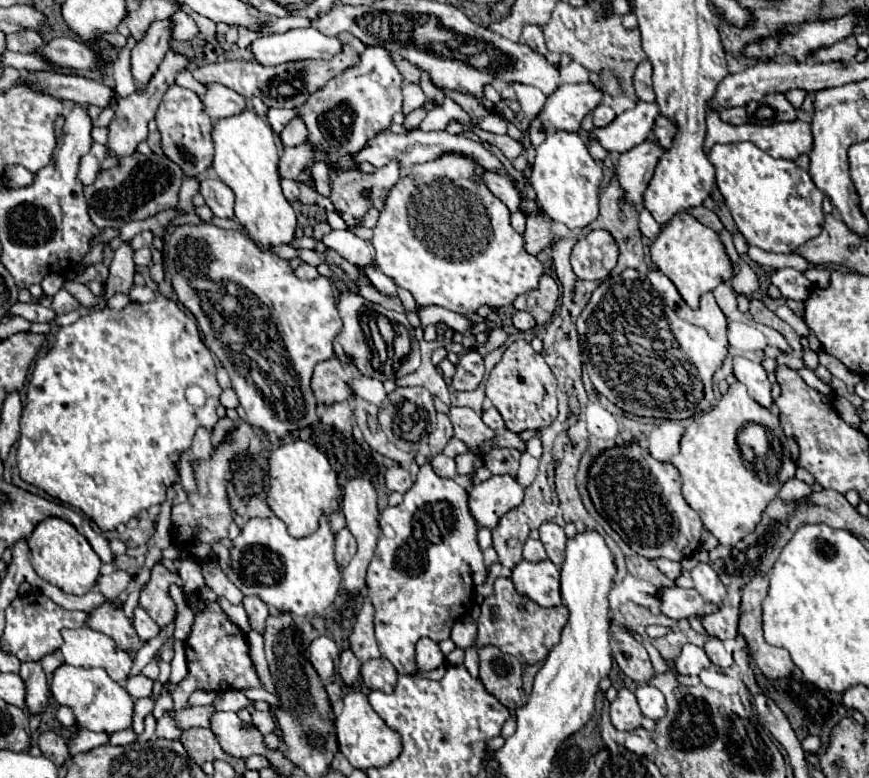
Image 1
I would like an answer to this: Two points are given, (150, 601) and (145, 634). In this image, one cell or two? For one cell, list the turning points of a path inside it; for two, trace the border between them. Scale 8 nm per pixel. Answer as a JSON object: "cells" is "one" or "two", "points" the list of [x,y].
{"cells":"two","points":[[139,606],[145,609],[145,611],[147,611],[147,613],[151,616],[151,619],[154,619],[155,623],[158,623],[159,627],[162,628]]}

